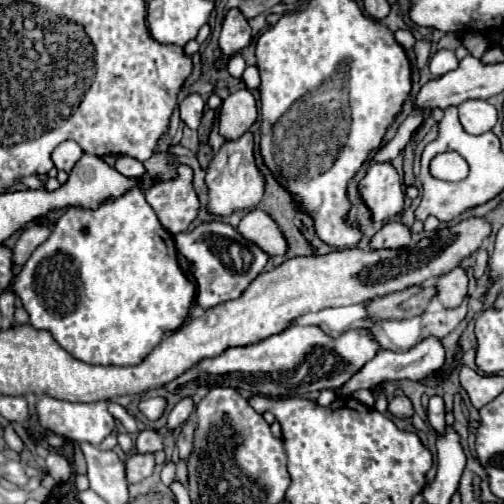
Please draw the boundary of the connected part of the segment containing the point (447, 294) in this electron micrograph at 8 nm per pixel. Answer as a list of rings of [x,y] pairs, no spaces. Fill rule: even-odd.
[[[457,266],[437,280],[437,288],[439,288],[437,298],[443,302],[445,308],[455,308],[463,302],[463,298],[467,294],[467,284],[469,284],[467,270]]]

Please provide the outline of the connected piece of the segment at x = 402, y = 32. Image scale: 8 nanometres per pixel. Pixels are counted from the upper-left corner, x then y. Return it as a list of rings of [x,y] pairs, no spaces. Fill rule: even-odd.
[[[400,29],[394,33],[396,41],[403,46],[403,48],[407,48],[407,50],[411,50],[413,48],[413,44],[415,44],[415,38],[413,38],[413,34],[407,29]]]

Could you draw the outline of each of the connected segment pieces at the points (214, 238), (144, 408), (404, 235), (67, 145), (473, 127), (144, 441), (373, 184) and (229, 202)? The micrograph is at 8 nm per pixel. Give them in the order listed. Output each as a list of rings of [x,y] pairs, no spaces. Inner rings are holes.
[[[205,222],[193,232],[177,234],[175,244],[191,264],[191,274],[197,280],[197,304],[203,308],[213,308],[221,302],[239,298],[247,284],[263,272],[269,260],[269,254],[257,244],[245,240],[235,228],[223,222]]]
[[[147,398],[147,400],[139,402],[139,410],[153,422],[163,416],[165,408],[167,408],[167,400],[165,398]]]
[[[387,222],[373,238],[371,238],[371,248],[405,248],[413,240],[413,232],[407,224],[403,222]]]
[[[65,140],[63,144],[59,144],[59,146],[55,148],[55,152],[53,152],[51,158],[53,158],[57,170],[71,172],[73,166],[75,166],[75,162],[77,162],[81,156],[83,156],[81,146],[79,146],[77,142],[73,142],[73,140]]]
[[[465,100],[457,108],[465,132],[471,132],[475,136],[489,132],[497,122],[497,110],[487,100]]]
[[[143,430],[139,432],[137,440],[135,440],[135,452],[139,454],[153,454],[157,450],[163,448],[163,440],[155,430]]]
[[[373,162],[361,180],[361,196],[377,222],[399,214],[405,194],[397,170],[389,162]]]
[[[245,132],[237,140],[227,140],[221,150],[215,154],[207,168],[205,184],[209,190],[209,202],[207,210],[209,214],[215,216],[229,216],[235,210],[243,208],[253,208],[259,204],[263,196],[263,176],[259,174],[255,166],[255,156],[253,156],[253,134]]]

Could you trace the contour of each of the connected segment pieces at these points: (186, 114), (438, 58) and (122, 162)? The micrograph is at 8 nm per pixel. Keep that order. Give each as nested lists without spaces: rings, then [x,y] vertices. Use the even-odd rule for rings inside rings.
[[[189,94],[181,104],[179,104],[179,110],[181,110],[181,120],[197,130],[199,128],[199,122],[201,122],[201,116],[203,116],[203,110],[205,110],[205,102],[199,94]]]
[[[439,50],[433,58],[431,58],[431,74],[433,76],[443,76],[445,72],[451,72],[459,66],[459,60],[455,58],[455,54],[451,50]]]
[[[117,156],[115,170],[121,172],[123,176],[135,178],[135,180],[141,180],[145,176],[145,166],[133,158],[127,158],[127,156]]]

